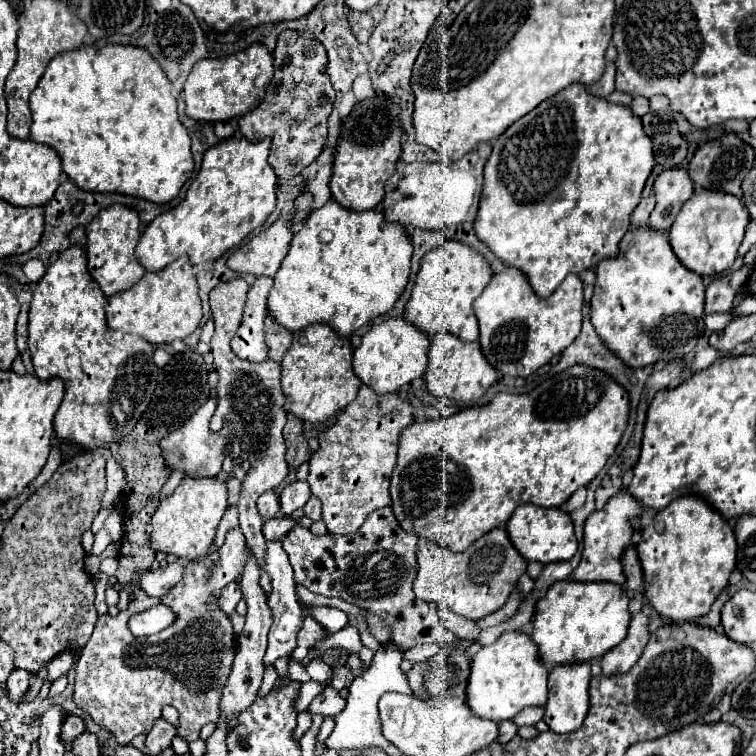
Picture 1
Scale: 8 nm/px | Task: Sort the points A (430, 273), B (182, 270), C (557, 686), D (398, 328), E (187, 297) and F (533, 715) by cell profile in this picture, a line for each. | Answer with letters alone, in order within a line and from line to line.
A
B E
C
D
F

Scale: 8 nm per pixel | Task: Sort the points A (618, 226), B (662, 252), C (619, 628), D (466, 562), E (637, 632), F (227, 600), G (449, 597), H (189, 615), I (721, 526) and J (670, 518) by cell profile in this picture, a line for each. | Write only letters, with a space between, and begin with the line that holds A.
A
B
C
D G
E
F
H
I J

